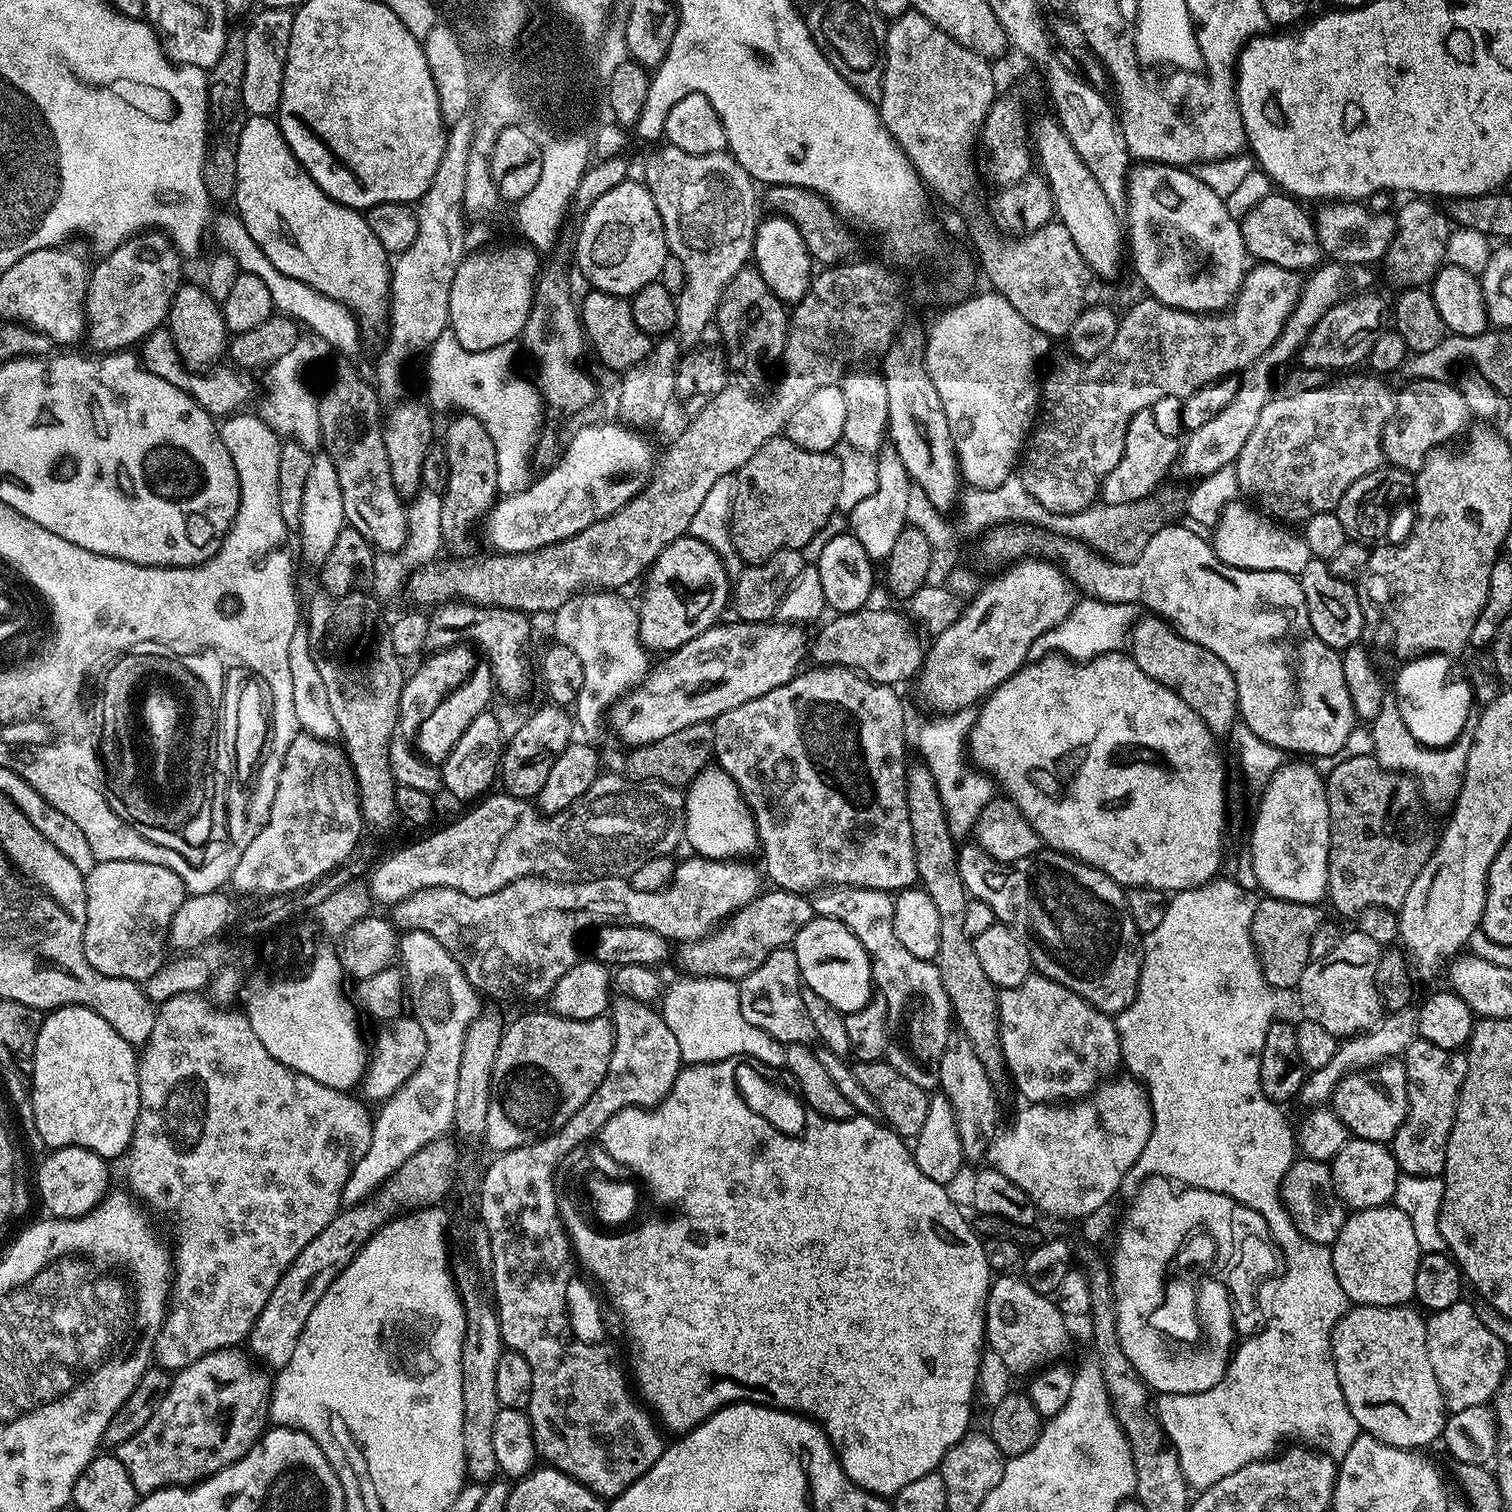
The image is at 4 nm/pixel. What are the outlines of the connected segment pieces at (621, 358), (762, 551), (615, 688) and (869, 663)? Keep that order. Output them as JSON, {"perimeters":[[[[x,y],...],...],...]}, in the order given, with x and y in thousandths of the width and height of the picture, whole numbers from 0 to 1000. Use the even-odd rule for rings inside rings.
{"perimeters":[[[[389,192],[386,199],[383,199],[382,208],[384,216],[386,218],[388,227],[394,232],[394,235],[402,243],[405,243],[407,247],[412,247],[417,243],[422,243],[431,233],[432,223],[428,222],[419,213],[417,198],[407,196],[403,193]]],[[[517,287],[505,292],[485,317],[482,352],[490,371],[495,374],[503,373],[519,363],[532,363],[538,353],[547,345],[550,339],[552,339],[556,312],[556,304],[552,300],[534,298]]],[[[386,390],[381,394],[376,395],[366,407],[366,421],[370,425],[377,427],[382,436],[385,437],[385,443],[388,449],[385,451],[385,459],[382,459],[380,466],[380,476],[382,479],[386,481],[395,480],[399,470],[404,469],[411,462],[415,459],[421,453],[427,452],[427,447],[430,444],[429,436],[429,432],[422,424],[422,405],[410,395],[411,392],[407,390]]],[[[574,401],[568,405],[560,405],[551,407],[550,411],[543,417],[536,426],[536,437],[540,440],[555,440],[562,442],[564,444],[574,448],[579,452],[593,454],[597,450],[606,446],[611,441],[612,423],[608,421],[609,416],[597,405],[586,405],[581,401]]]]}

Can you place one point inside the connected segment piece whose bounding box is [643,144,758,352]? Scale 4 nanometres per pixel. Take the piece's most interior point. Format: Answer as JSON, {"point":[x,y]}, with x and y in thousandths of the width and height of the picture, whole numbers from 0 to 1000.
{"point":[467,134]}

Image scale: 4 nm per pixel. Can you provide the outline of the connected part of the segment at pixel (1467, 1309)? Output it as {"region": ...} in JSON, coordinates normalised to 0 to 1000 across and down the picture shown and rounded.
{"region":[[[970,860],[946,868],[942,876],[943,893],[955,921],[956,931],[961,935],[982,929],[997,907],[996,901],[999,898],[995,888],[978,872],[976,863]]]}

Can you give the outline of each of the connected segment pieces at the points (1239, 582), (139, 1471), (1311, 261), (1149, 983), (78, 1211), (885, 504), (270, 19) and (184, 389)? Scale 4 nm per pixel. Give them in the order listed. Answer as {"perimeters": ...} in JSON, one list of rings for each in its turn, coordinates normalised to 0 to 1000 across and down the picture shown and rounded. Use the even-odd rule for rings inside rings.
{"perimeters":[[[[783,349],[783,410],[776,411],[775,416],[780,421],[783,421],[787,425],[800,430],[800,433],[806,433],[808,438],[816,446],[816,451],[819,456],[819,474],[824,480],[827,481],[835,489],[841,494],[846,495],[849,499],[853,497],[860,497],[862,501],[872,501],[874,500],[882,500],[885,499],[891,492],[893,485],[897,481],[898,477],[896,472],[896,467],[893,464],[893,458],[890,456],[890,448],[888,448],[888,438],[886,431],[884,429],[877,427],[872,419],[869,419],[869,414],[866,414],[866,406],[864,403],[864,396],[861,393],[861,388],[859,383],[853,379],[835,378],[831,376],[817,376],[815,374],[809,373],[804,366],[802,360],[796,357],[788,349]]],[[[156,890],[147,892],[144,894],[131,898],[126,903],[118,905],[114,910],[114,915],[110,919],[107,927],[99,935],[99,940],[94,943],[89,948],[89,951],[83,951],[76,958],[76,963],[86,972],[86,980],[89,980],[91,987],[104,987],[106,984],[126,983],[134,980],[149,970],[161,965],[166,960],[176,946],[177,939],[177,925],[179,923],[179,910],[171,907],[165,899],[163,894],[158,894]]],[[[839,128],[819,146],[823,166],[833,173],[855,179],[868,179],[874,174],[874,167],[867,142],[865,143],[852,128]],[[847,129],[847,130],[844,130]]],[[[802,581],[797,584],[782,587],[781,590],[777,591],[772,596],[771,604],[769,604],[769,607],[765,610],[763,615],[759,617],[755,622],[757,636],[754,642],[753,657],[750,660],[750,663],[747,663],[747,665],[745,665],[745,668],[739,669],[737,672],[738,681],[741,685],[741,697],[743,706],[749,712],[753,713],[758,718],[763,735],[763,749],[761,750],[760,755],[758,755],[758,759],[755,761],[755,765],[750,769],[746,775],[745,780],[755,782],[760,778],[770,778],[771,780],[776,780],[782,784],[812,791],[818,797],[826,798],[827,800],[831,801],[837,806],[841,820],[846,825],[848,831],[848,843],[846,845],[847,847],[847,850],[844,852],[844,858],[841,860],[841,871],[839,872],[839,876],[837,873],[829,885],[823,886],[822,894],[817,894],[815,899],[813,900],[813,906],[812,907],[808,915],[806,915],[806,918],[802,918],[798,920],[798,923],[791,923],[790,925],[769,925],[766,933],[764,935],[768,944],[770,946],[772,954],[774,956],[780,966],[780,972],[784,979],[791,985],[803,983],[808,978],[821,972],[821,970],[841,964],[845,960],[844,954],[847,952],[852,952],[849,954],[859,954],[860,956],[867,956],[886,967],[889,965],[889,962],[893,959],[893,956],[896,956],[896,954],[901,948],[896,935],[893,935],[893,930],[890,930],[890,925],[888,922],[888,917],[885,914],[885,909],[881,900],[881,881],[884,878],[884,874],[892,867],[893,860],[888,851],[886,851],[885,845],[882,841],[882,837],[880,835],[880,825],[878,823],[866,821],[866,819],[862,817],[856,811],[848,793],[848,781],[851,774],[853,774],[856,767],[856,763],[854,763],[854,759],[856,762],[856,749],[855,747],[854,749],[852,747],[852,743],[849,741],[849,737],[847,736],[849,735],[847,731],[843,730],[840,726],[837,726],[837,724],[833,718],[835,689],[837,689],[837,681],[841,679],[843,673],[845,671],[845,657],[841,651],[837,649],[833,635],[831,632],[831,625],[828,623],[828,608],[831,604],[832,595],[831,593],[828,593],[821,585],[817,585],[815,582],[807,581]]],[[[38,759],[32,761],[29,766],[26,770],[26,776],[24,778],[24,783],[26,785],[26,794],[32,805],[46,807],[56,804],[58,802],[64,799],[71,790],[72,768],[64,762],[56,759]]],[[[585,291],[578,303],[580,313],[580,324],[578,327],[567,332],[561,339],[563,353],[570,358],[571,363],[578,372],[585,371],[595,351],[600,347],[600,335],[603,317],[599,310],[599,307],[594,302],[593,296],[590,292]]],[[[173,5],[171,7],[163,14],[164,19],[161,19],[163,28],[163,50],[160,51],[160,67],[165,77],[180,78],[185,75],[185,67],[188,65],[188,47],[193,30],[194,9],[189,5]]],[[[105,216],[95,224],[93,229],[93,241],[103,247],[106,251],[112,253],[114,256],[120,261],[127,262],[130,267],[135,270],[142,276],[149,276],[161,271],[167,262],[168,253],[165,250],[166,247],[162,244],[158,244],[153,241],[142,241],[139,245],[131,247],[124,243],[122,238],[114,229],[113,220],[109,216]]]]}

